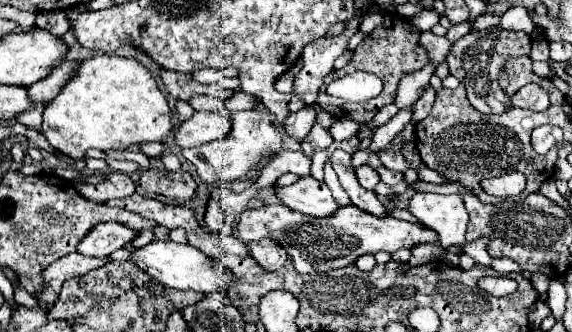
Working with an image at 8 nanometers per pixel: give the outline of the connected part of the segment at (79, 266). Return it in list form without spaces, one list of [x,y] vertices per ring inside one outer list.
[[[78,252],[62,256],[60,260],[56,260],[54,264],[50,264],[42,270],[44,288],[34,294],[36,300],[40,304],[56,304],[56,300],[60,296],[60,286],[66,280],[70,280],[74,276],[82,276],[92,268],[100,268],[104,262],[108,262],[108,260],[106,258],[88,258]]]

